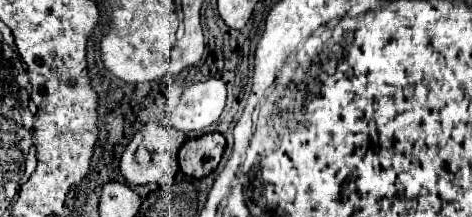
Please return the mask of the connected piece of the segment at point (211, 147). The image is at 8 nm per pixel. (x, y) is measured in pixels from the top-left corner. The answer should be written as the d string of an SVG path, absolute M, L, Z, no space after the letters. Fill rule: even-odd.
M219 132L189 138L179 148L179 166L187 176L203 178L217 168L223 150L225 150L225 138Z

